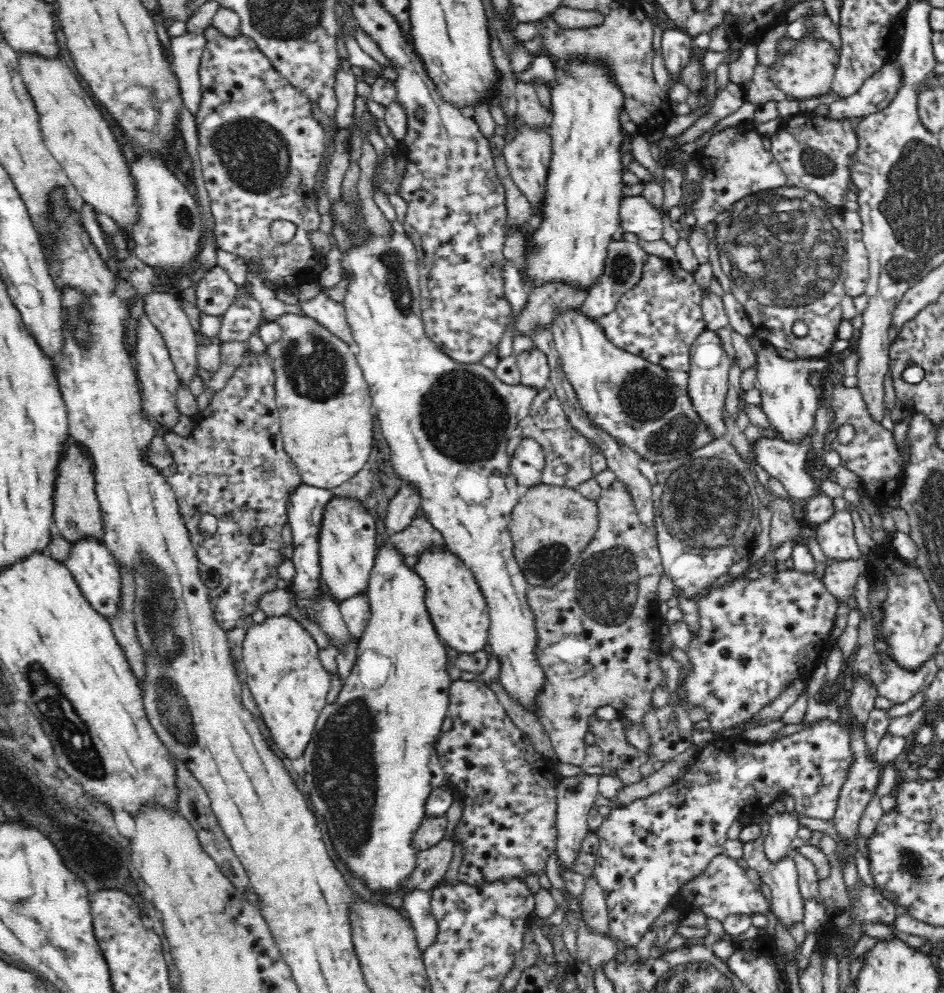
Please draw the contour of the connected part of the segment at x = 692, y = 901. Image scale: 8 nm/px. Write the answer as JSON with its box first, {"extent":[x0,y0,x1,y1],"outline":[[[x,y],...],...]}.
{"extent":[676,855,770,920],"outline":[[[718,855],[712,859],[709,867],[695,879],[681,887],[676,896],[682,914],[691,908],[702,909],[707,917],[722,920],[728,915],[742,915],[752,917],[754,914],[770,914],[770,900],[760,889],[756,889],[754,882],[748,880],[745,870],[728,855]]]}

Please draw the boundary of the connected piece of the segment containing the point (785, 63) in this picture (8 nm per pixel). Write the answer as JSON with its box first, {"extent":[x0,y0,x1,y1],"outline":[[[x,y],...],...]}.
{"extent":[770,33,840,100],"outline":[[[815,33],[803,38],[792,40],[785,36],[776,45],[776,60],[770,66],[770,79],[780,88],[788,98],[804,100],[828,95],[832,88],[834,76],[840,66],[840,53],[838,46],[831,40]]]}

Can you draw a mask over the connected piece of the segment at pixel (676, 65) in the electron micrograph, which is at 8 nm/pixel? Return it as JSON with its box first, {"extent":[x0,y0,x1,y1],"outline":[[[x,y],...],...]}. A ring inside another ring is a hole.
{"extent":[661,26,695,76],"outline":[[[678,26],[666,27],[661,37],[661,54],[665,61],[665,66],[672,76],[678,76],[682,71],[682,64],[685,64],[690,56],[690,50],[695,47],[694,36],[688,34]]]}

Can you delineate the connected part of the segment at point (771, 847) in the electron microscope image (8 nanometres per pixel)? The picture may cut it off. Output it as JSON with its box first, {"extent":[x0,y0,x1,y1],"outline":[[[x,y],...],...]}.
{"extent":[764,810,800,863],"outline":[[[796,810],[773,815],[769,834],[764,837],[765,854],[772,863],[779,863],[791,854],[790,849],[798,841],[796,836],[800,823]]]}

